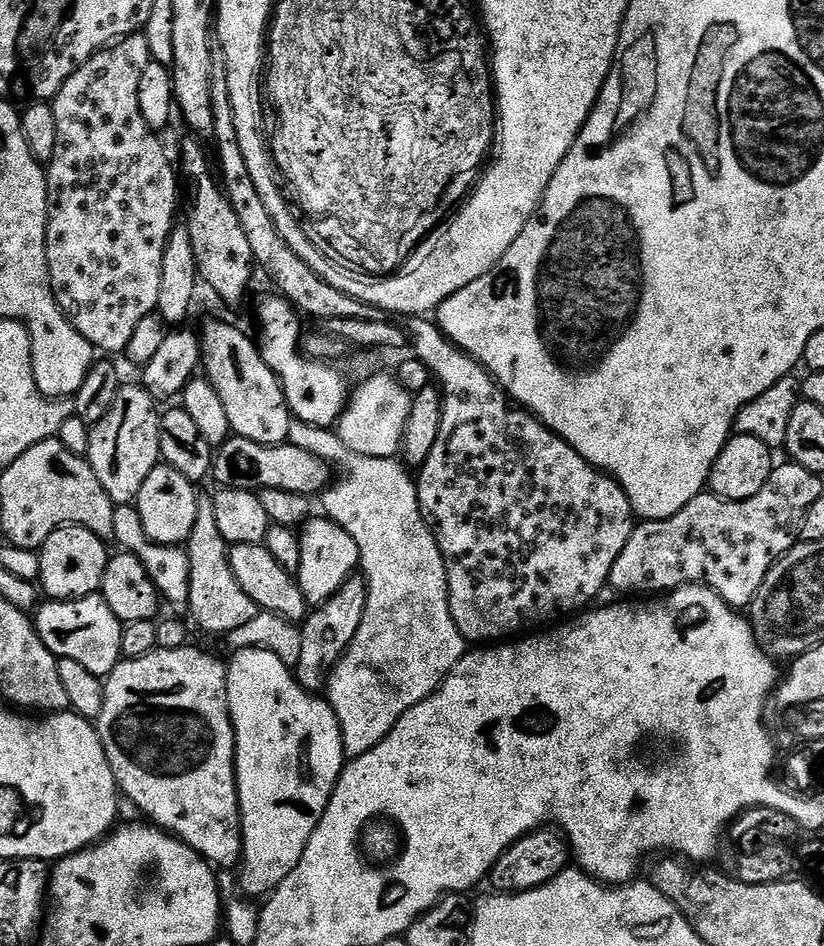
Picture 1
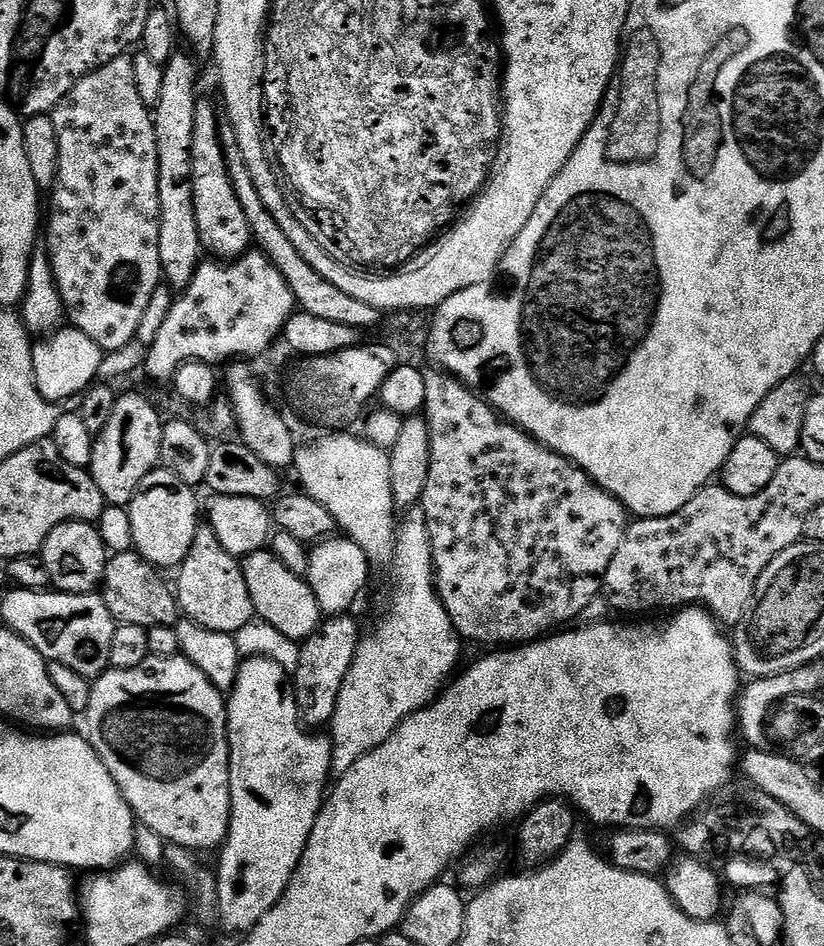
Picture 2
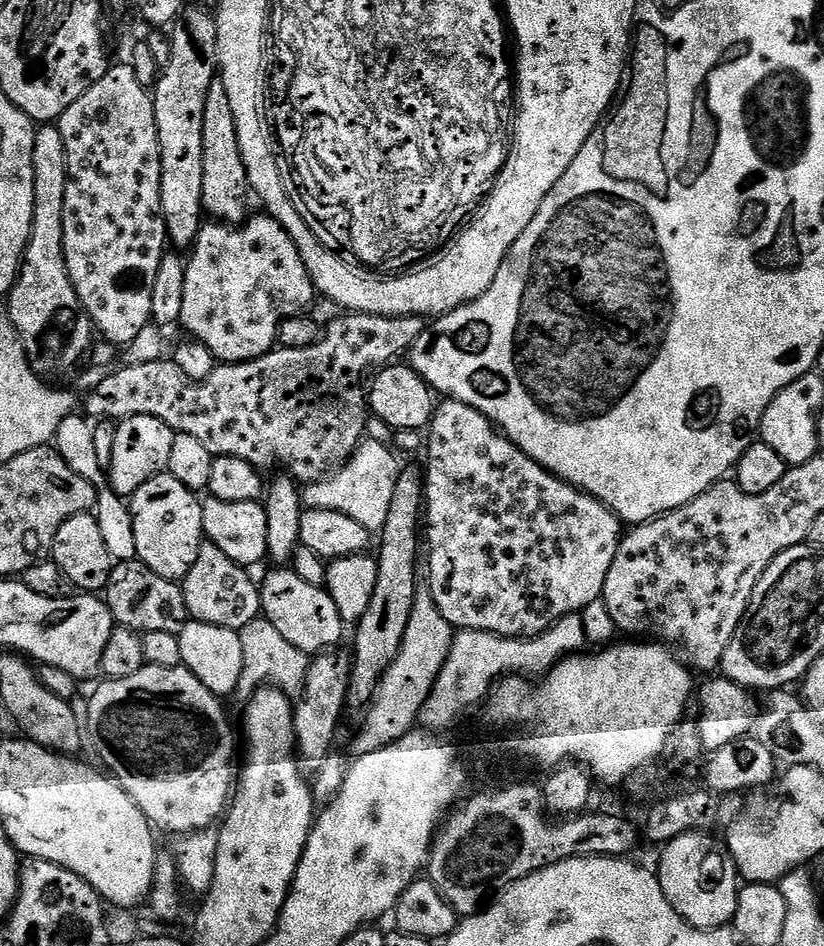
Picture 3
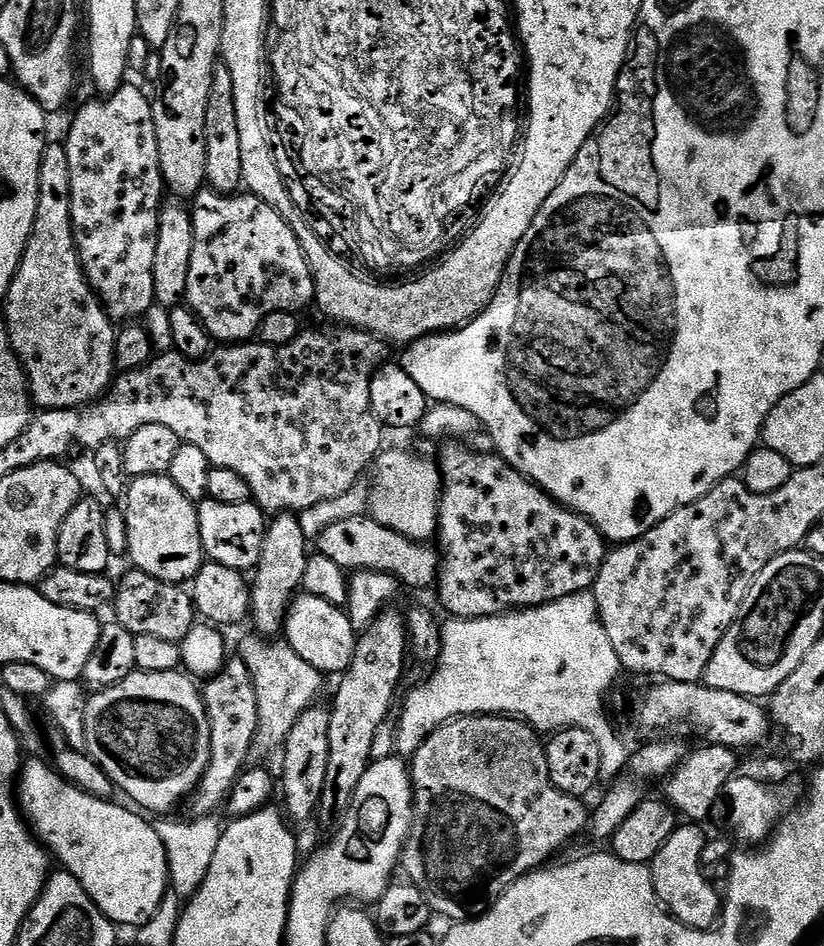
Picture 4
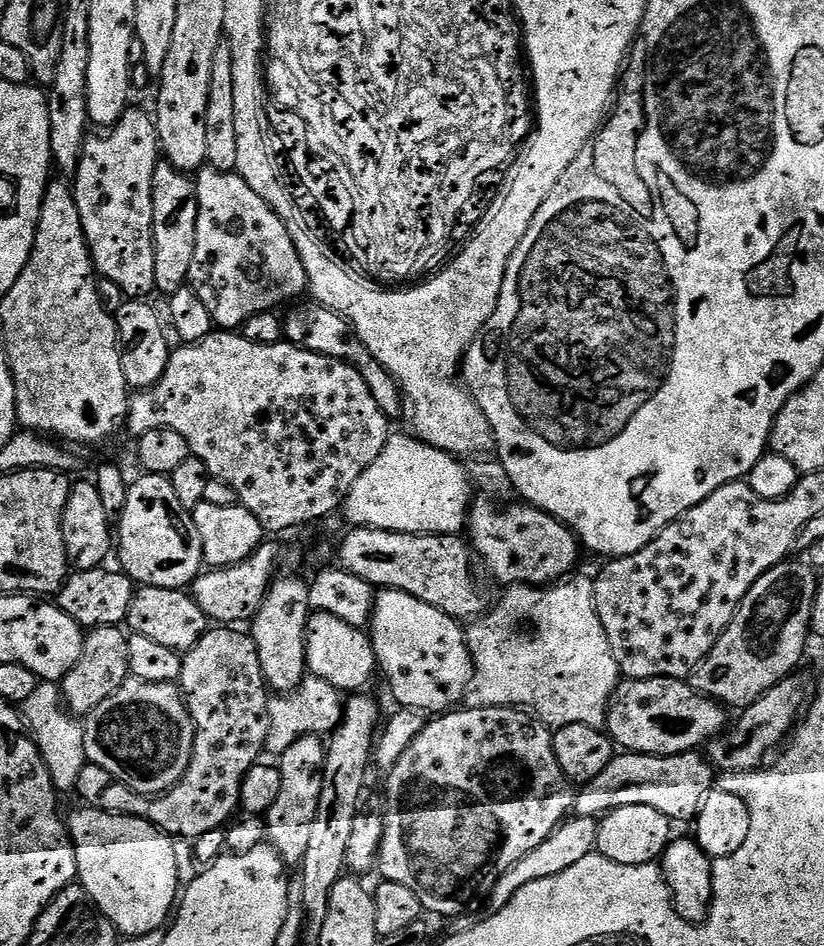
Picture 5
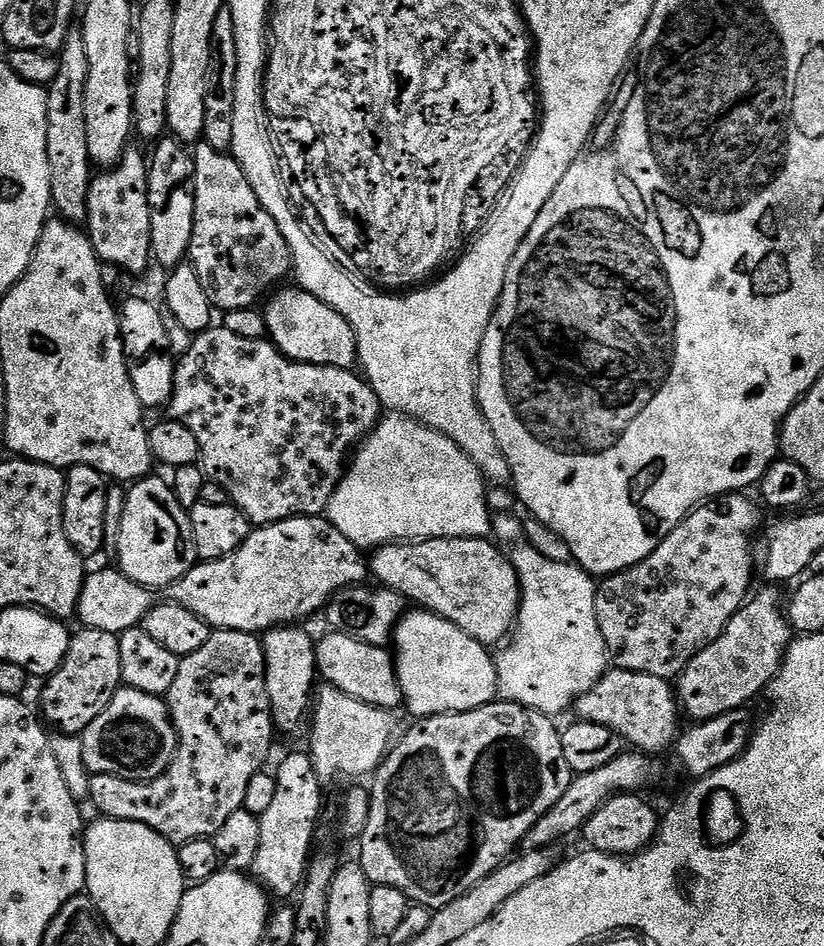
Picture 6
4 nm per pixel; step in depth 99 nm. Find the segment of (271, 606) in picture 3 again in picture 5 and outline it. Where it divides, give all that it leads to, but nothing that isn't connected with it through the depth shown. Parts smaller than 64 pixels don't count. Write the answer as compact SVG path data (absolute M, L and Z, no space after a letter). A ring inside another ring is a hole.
M312 612L309 615L304 645L306 646L306 658L308 659L307 671L311 675L324 679L341 694L356 694L361 690L367 689L364 687L371 682L372 675L377 675L378 665L376 655L372 649L371 635L363 628L346 626L346 622L342 622L342 618L334 618L334 614Z

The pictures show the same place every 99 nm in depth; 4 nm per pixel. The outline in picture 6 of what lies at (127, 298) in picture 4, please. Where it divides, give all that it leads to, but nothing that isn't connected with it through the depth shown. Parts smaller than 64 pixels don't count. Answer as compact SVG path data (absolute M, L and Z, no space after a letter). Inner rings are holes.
M135 146L124 149L119 162L93 175L86 198L86 231L96 257L105 265L113 264L124 272L144 272L153 263L150 242L150 198L148 197L148 161Z

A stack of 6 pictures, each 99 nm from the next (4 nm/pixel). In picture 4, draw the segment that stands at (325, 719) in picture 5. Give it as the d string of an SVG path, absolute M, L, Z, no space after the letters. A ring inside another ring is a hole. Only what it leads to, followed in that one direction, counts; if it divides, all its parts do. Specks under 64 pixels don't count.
M256 634L246 637L240 644L239 657L246 662L254 678L255 693L258 697L259 722L254 742L247 755L248 768L269 767L270 762L283 759L286 738L305 710L313 707L323 686L323 673L302 661L292 647L282 640L269 640Z

